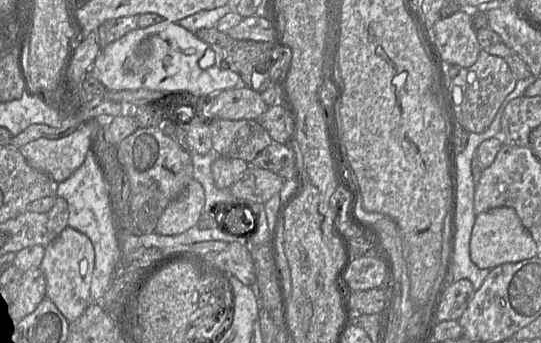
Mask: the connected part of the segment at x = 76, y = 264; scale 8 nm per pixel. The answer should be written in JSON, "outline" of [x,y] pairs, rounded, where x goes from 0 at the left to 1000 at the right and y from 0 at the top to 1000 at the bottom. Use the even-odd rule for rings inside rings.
{"outline":[[[124,659],[83,720],[72,784],[78,790],[85,845],[83,869],[92,875],[128,939],[142,933],[168,886],[166,834],[176,773],[176,735],[166,697]]]}

